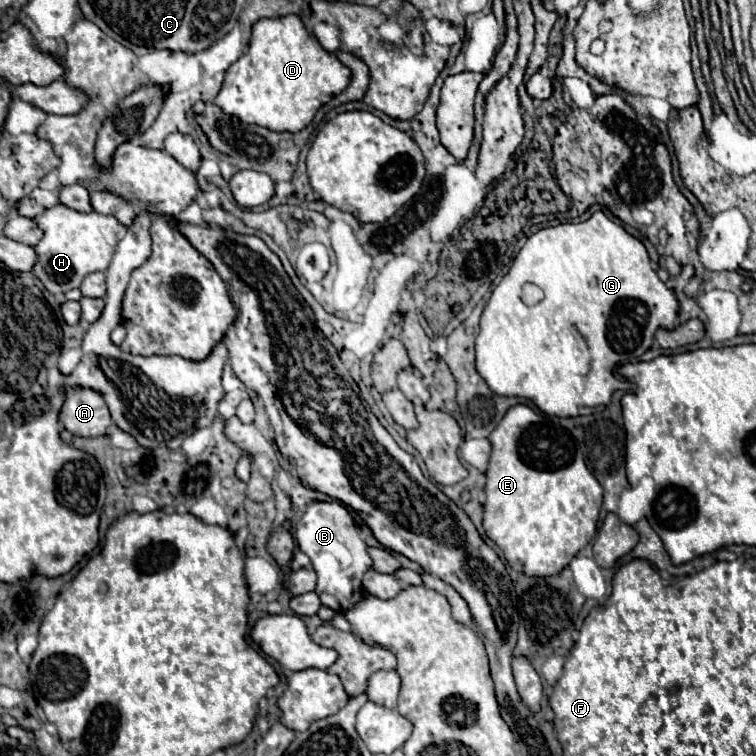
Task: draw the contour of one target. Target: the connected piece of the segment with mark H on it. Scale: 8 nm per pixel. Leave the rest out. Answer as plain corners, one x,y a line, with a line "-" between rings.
56,204
54,208
38,216
38,226
44,230
44,238
40,240
40,244
36,244
40,260
36,262
34,274
42,280
50,294
80,288
82,280
88,274
108,270
116,252
118,238
126,230
114,216
104,216
98,212
82,214
64,204

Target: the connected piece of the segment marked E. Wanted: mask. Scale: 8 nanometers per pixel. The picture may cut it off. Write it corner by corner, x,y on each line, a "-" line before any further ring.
528,404
512,406
488,438
492,442
492,456
486,470
484,530
514,570
528,576
554,576
594,538
604,490
586,468
572,434

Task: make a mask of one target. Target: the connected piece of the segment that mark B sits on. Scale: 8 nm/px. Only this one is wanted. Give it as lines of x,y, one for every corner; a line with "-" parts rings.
340,502
308,504
302,520
294,528
294,534
300,550
308,554
318,574
316,594
326,608
332,608
336,612
346,612
366,596
366,590
362,586
362,576
372,568
372,558
361,536
360,527
354,522
344,504

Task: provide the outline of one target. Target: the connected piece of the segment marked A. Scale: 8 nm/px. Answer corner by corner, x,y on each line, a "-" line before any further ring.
66,388
66,402
60,410
60,422
78,436
102,436
112,424
104,398
94,390

